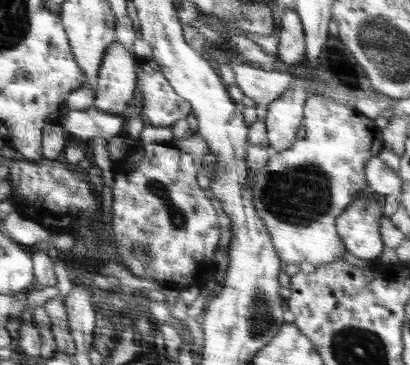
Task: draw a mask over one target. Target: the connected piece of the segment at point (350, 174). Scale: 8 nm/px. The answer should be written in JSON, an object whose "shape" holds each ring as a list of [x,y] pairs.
{"shape":[[[315,94],[309,96],[304,107],[302,125],[307,129],[307,134],[286,151],[272,152],[267,164],[258,170],[251,190],[257,214],[266,231],[269,231],[271,242],[282,263],[299,266],[308,262],[317,268],[344,260],[347,250],[336,229],[337,216],[367,186],[365,163],[378,156],[384,148],[384,142],[382,129],[377,128],[376,120],[370,120],[355,108]]]}

